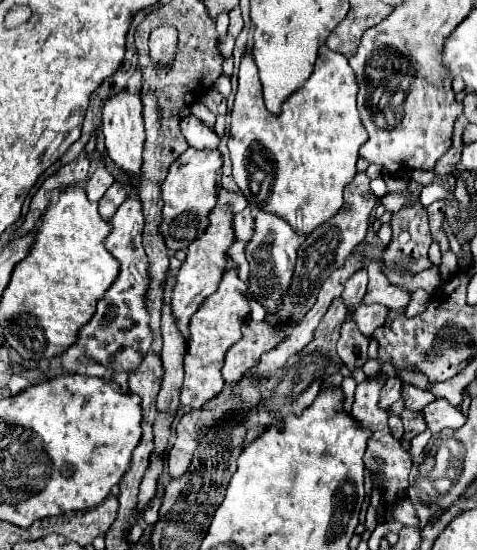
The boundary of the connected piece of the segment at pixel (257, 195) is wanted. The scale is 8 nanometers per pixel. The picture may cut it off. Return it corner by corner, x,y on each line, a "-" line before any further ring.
320,47
316,65
304,87
300,87
286,103
282,105
282,115
270,115
264,107
262,85
258,79
258,69
252,57
244,57
238,73
238,91
232,107
232,119
228,125
228,151
232,159
232,179
244,193
250,205
266,213
274,213
298,233
310,235
318,225
326,223
334,217
344,205
342,191
348,183
352,183
356,175
358,151
366,143
368,133
360,121
360,113
356,107
358,83
348,59
340,53
330,51
328,47

